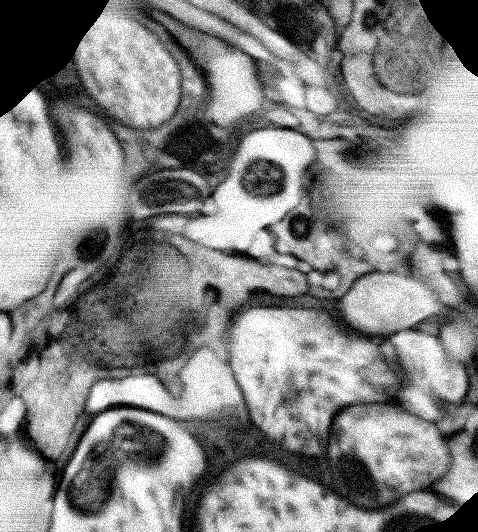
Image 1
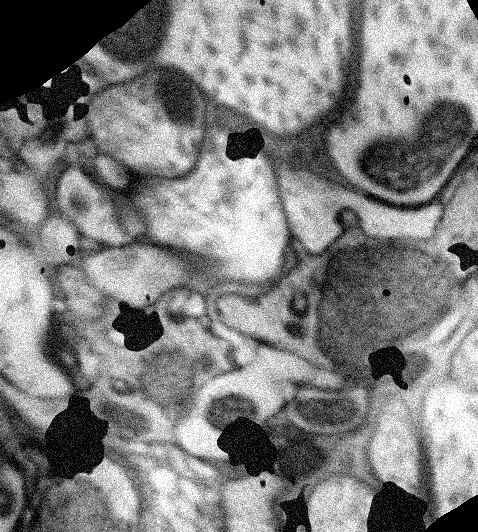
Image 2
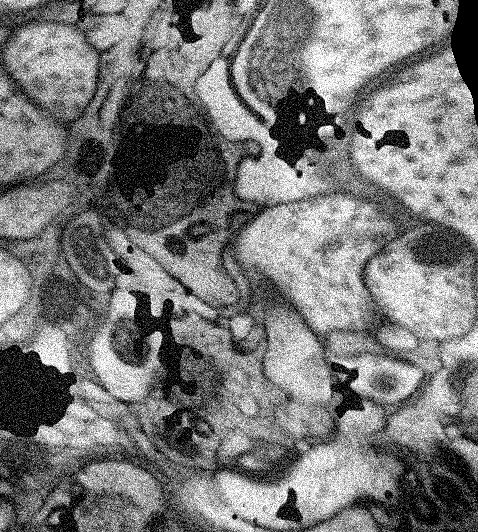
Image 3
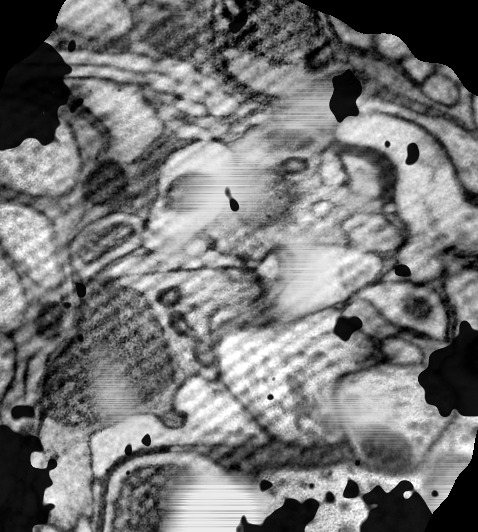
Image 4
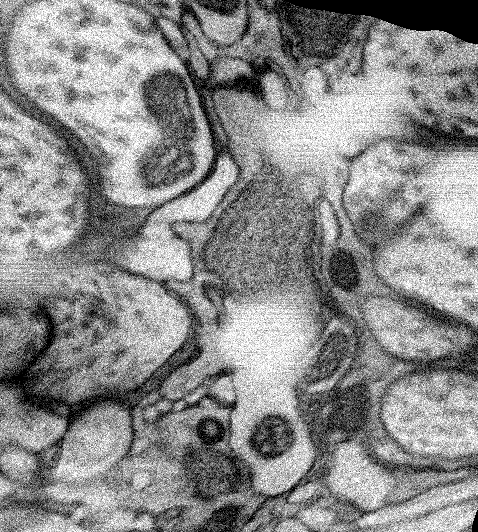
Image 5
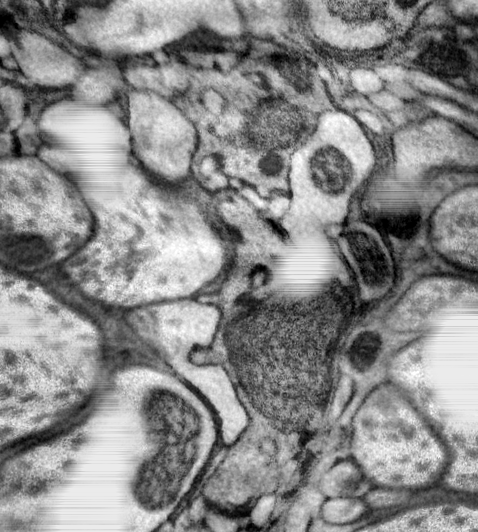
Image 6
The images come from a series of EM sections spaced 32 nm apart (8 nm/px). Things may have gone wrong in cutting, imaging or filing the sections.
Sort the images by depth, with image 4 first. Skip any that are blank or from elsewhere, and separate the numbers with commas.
4, 3, 2, 6, 1, 5

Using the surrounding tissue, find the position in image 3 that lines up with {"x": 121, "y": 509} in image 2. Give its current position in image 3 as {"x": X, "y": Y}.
{"x": 92, "y": 482}

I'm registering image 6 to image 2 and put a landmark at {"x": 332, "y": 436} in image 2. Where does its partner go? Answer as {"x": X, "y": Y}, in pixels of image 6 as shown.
{"x": 392, "y": 253}

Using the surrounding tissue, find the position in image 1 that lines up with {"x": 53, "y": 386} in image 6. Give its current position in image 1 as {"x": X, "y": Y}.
{"x": 226, "y": 528}

